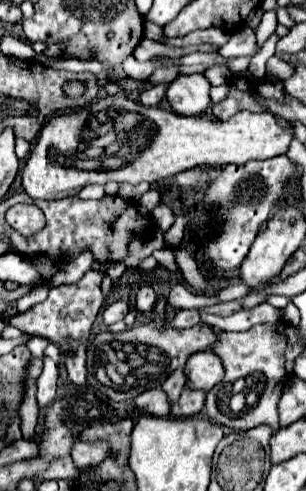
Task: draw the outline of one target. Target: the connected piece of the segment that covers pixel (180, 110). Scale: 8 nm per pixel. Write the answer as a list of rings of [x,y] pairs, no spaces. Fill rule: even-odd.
[[[181,74],[167,88],[167,100],[177,114],[197,116],[211,104],[211,84],[203,74]]]

